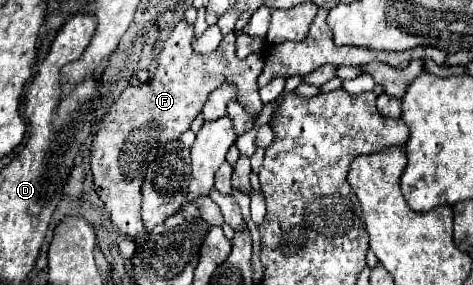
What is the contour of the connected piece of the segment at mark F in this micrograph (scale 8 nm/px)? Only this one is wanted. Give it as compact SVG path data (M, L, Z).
M181 21L163 43L163 51L157 57L155 77L145 85L127 87L111 111L103 117L91 149L91 171L97 193L105 201L109 219L117 233L133 239L145 235L141 221L141 186L145 171L161 145L179 139L181 133L189 129L213 89L231 81L237 85L237 101L253 115L261 111L263 103L259 99L257 77L263 69L263 57L253 53L245 59L237 59L235 37L235 31L231 31L213 53L199 55L191 47L193 27Z

